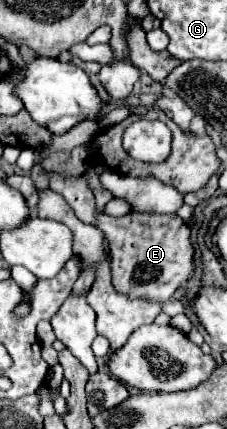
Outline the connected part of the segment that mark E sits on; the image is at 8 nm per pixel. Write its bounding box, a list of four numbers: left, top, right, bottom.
[49,172,193,300]

